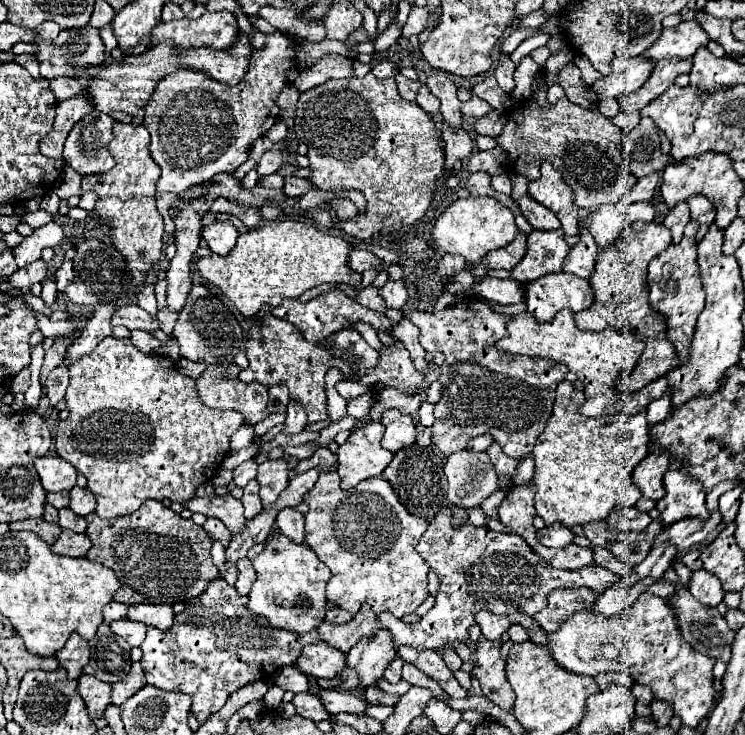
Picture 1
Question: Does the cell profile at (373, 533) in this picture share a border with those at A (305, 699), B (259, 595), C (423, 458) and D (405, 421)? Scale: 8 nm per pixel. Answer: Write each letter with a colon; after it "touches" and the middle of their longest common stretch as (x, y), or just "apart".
A: apart
B: touches (325, 565)
C: touches (401, 502)
D: apart

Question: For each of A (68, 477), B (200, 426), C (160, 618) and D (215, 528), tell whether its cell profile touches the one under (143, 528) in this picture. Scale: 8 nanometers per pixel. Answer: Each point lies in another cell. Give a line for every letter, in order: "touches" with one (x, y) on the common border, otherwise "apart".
A: apart
B: touches (126, 514)
C: touches (150, 603)
D: touches (207, 532)

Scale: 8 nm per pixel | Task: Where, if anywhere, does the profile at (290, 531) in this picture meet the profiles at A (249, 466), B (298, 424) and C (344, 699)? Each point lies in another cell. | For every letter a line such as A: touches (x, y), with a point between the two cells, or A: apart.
A: apart
B: apart
C: apart

